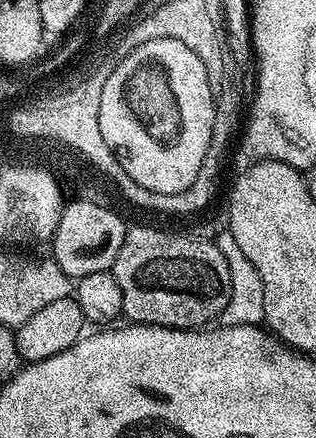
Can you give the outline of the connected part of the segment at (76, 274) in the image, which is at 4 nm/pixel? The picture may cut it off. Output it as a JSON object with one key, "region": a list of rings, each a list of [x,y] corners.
{"region":[[[83,200],[69,201],[60,214],[58,228],[50,243],[51,257],[69,278],[79,280],[93,272],[111,271],[124,243],[125,219],[115,210]]]}

